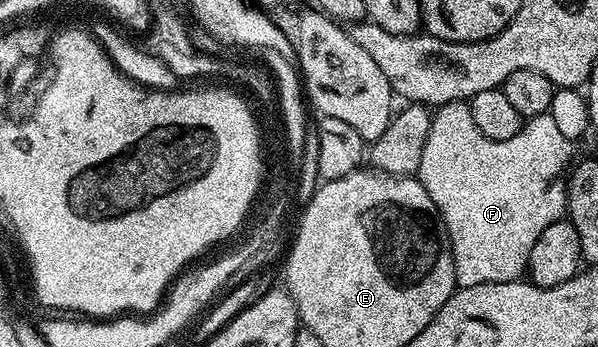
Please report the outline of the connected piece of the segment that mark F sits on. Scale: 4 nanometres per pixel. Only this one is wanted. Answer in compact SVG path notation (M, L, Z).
M451 101L439 106L432 113L430 135L426 135L426 147L422 147L422 163L418 179L422 183L422 187L426 187L426 191L430 191L430 199L434 199L434 207L438 207L440 212L444 230L450 239L450 247L454 255L454 275L459 288L478 287L482 283L510 283L511 281L519 281L525 276L528 268L528 256L538 235L542 235L542 231L546 231L546 227L550 227L550 223L561 220L565 216L568 204L566 174L574 161L572 149L574 149L573 142L568 141L566 135L562 135L562 131L558 131L558 123L554 123L551 112L525 120L518 135L514 135L514 139L506 139L505 141L486 139L486 135L482 135L482 131L478 131L478 127L474 127L474 119L468 113L468 101Z

